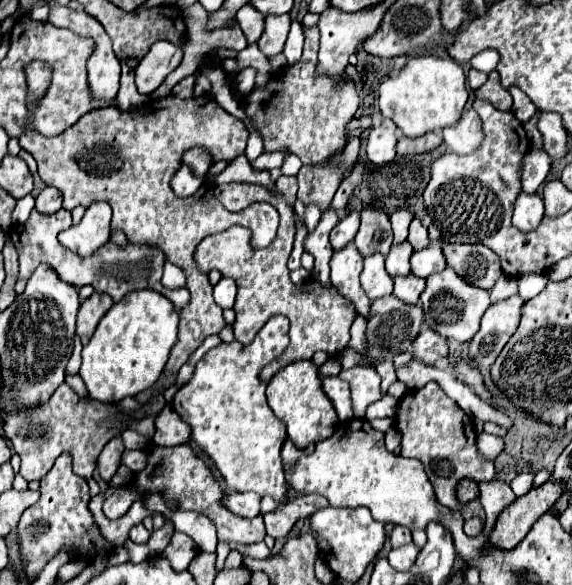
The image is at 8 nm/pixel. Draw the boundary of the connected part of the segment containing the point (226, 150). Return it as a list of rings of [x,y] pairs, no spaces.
[[[168,95],[168,97],[156,99],[156,101],[148,101],[146,105],[142,105],[136,111],[120,111],[116,107],[108,107],[104,111],[92,111],[92,115],[84,117],[80,123],[76,123],[76,127],[70,127],[68,131],[64,131],[64,135],[58,135],[52,139],[36,133],[28,121],[26,131],[18,137],[20,147],[26,149],[36,159],[40,179],[46,185],[52,185],[62,191],[64,209],[72,211],[78,203],[88,207],[88,203],[92,203],[92,201],[110,203],[110,207],[114,211],[112,229],[122,229],[126,233],[128,241],[132,241],[132,243],[146,243],[146,245],[162,249],[166,259],[184,271],[184,275],[188,279],[186,287],[190,291],[190,301],[186,307],[180,309],[178,341],[172,347],[166,371],[178,371],[188,361],[188,357],[202,345],[202,341],[208,335],[216,335],[226,325],[224,317],[222,317],[222,309],[214,303],[212,285],[208,283],[208,275],[202,273],[194,263],[194,251],[196,251],[198,243],[212,233],[226,231],[232,225],[242,225],[252,231],[252,245],[264,249],[276,237],[276,229],[278,229],[278,213],[268,203],[252,203],[252,207],[246,207],[240,213],[230,213],[228,209],[224,209],[216,201],[212,187],[200,187],[192,197],[180,199],[172,193],[168,181],[172,179],[176,167],[180,167],[182,153],[186,149],[200,145],[200,147],[208,149],[214,159],[236,159],[238,155],[244,153],[246,141],[248,141],[246,125],[242,125],[242,121],[238,121],[236,117],[226,113],[210,95],[196,97],[196,99],[180,99],[176,95]]]

